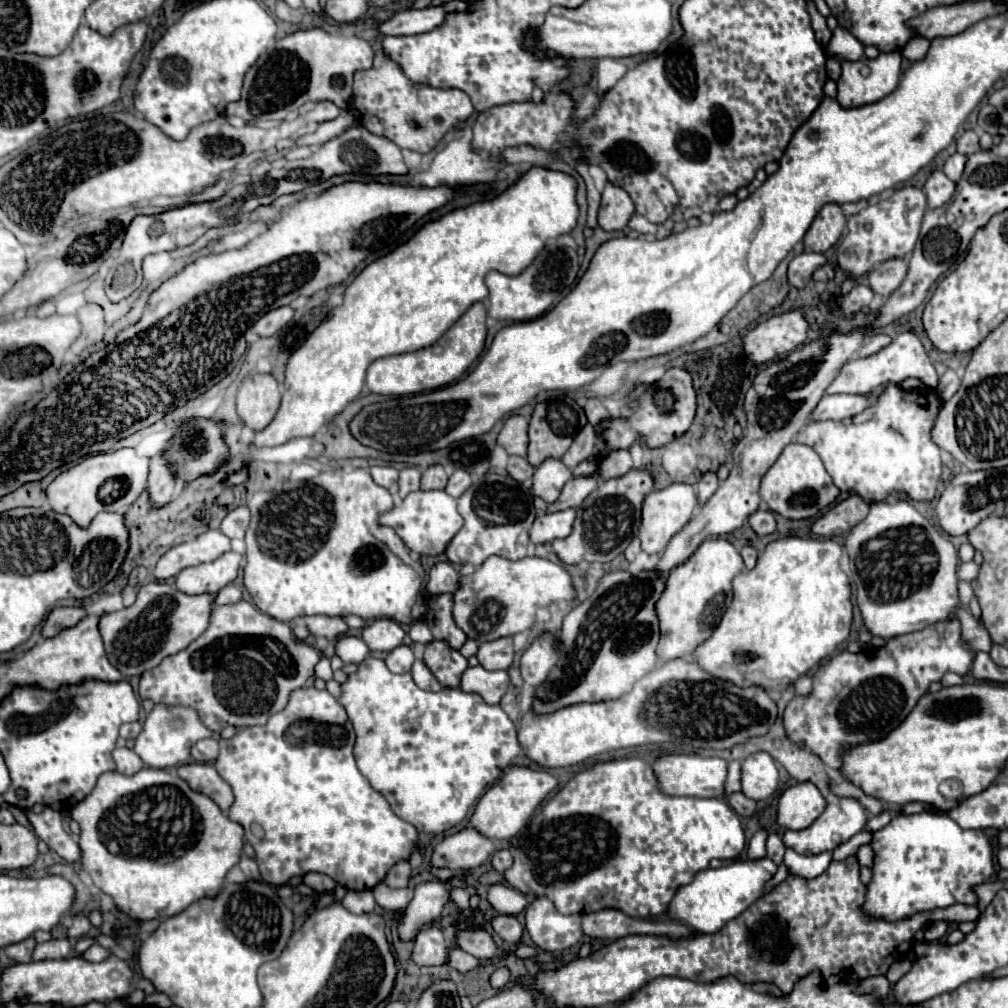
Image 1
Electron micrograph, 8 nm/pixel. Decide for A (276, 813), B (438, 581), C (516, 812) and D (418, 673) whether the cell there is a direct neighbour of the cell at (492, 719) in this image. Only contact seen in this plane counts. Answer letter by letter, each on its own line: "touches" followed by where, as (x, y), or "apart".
A: touches (367, 778)
B: apart
C: touches (480, 797)
D: touches (420, 687)

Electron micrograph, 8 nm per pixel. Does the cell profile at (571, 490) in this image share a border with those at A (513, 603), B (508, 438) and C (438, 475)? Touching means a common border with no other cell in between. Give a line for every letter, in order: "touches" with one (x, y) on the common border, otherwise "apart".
A: apart
B: apart
C: apart

